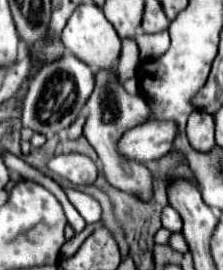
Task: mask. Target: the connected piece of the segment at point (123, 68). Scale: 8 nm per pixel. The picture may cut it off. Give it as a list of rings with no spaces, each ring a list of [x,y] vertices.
[[[123,41],[123,51],[119,57],[119,65],[117,65],[117,73],[121,83],[135,77],[137,75],[137,67],[139,67],[139,49],[135,45],[135,41]]]

